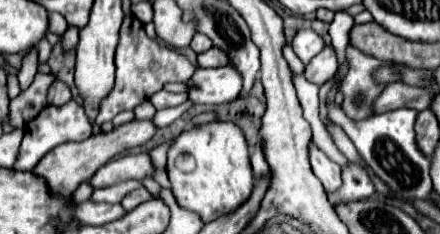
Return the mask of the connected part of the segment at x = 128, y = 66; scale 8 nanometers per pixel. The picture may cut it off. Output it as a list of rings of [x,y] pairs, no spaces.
[[[134,16],[124,18],[120,30],[120,42],[116,48],[116,86],[110,92],[110,96],[102,102],[96,124],[102,126],[122,110],[134,110],[138,104],[148,100],[154,92],[162,90],[162,86],[168,82],[186,82],[190,74],[194,74],[194,70],[196,66],[188,62],[188,58],[178,54],[174,48],[164,48],[156,40],[148,38],[138,18]]]

